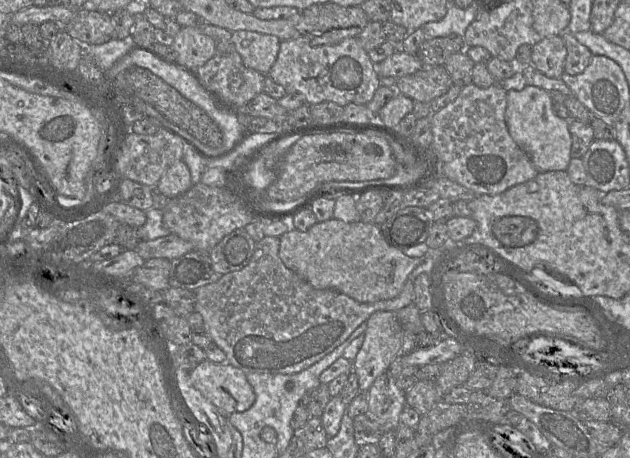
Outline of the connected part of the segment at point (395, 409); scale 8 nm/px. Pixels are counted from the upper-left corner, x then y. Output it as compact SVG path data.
M389 372L381 374L368 390L366 415L378 425L382 432L396 430L399 417L406 405L406 393L396 385Z

